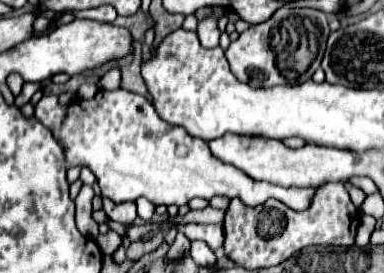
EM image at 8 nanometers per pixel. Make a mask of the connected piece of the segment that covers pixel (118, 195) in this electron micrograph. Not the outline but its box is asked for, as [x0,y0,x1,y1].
[35,89,305,211]

